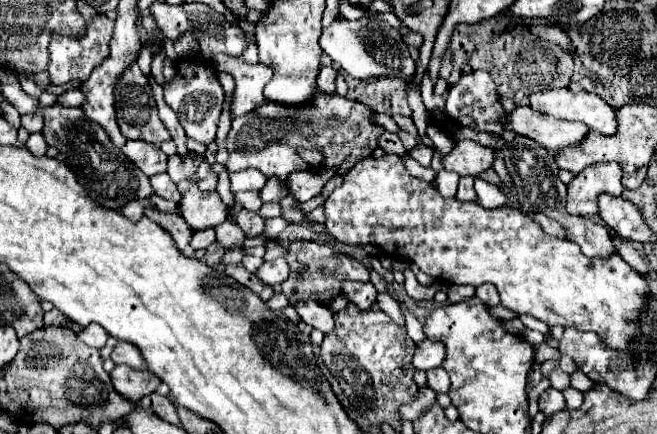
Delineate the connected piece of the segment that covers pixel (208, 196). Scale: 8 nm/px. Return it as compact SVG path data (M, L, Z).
M183 179L177 187L183 193L179 203L181 217L193 229L217 227L227 219L227 205L221 201L216 191L201 191L195 183L191 183L191 179Z

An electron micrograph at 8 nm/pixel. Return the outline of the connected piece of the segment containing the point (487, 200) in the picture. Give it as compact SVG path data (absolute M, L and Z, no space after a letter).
M475 179L475 191L477 191L479 203L481 203L483 207L487 207L487 209L503 207L503 205L507 203L505 193L503 193L499 187L495 187L495 185L491 185L491 183L483 181L483 179Z

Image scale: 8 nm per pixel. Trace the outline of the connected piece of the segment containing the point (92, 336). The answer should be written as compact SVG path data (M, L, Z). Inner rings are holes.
M91 323L91 325L87 325L83 331L79 331L77 333L79 335L79 339L83 341L83 343L87 343L89 347L95 347L95 349L101 349L103 345L105 345L105 341L107 341L107 331L103 331L103 327L99 327L99 325L95 325L95 323Z

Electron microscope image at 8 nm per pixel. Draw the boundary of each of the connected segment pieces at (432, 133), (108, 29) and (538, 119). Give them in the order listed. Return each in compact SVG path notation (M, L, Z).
M429 117L429 127L427 127L427 135L431 137L431 141L433 141L433 147L435 147L435 151L439 151L441 155L447 155L447 151L451 151L451 147L455 145L433 121L431 121L431 117Z
M97 15L91 23L87 23L87 31L81 37L65 37L65 35L53 35L51 43L49 43L49 75L51 75L51 83L53 85L63 85L71 79L81 79L85 81L87 75L91 75L91 71L103 63L103 59L107 59L109 55L109 41L113 35L113 21L105 15Z
M517 107L507 115L507 129L541 143L547 151L559 153L573 143L581 143L587 137L589 127L575 121L561 121L531 107Z

